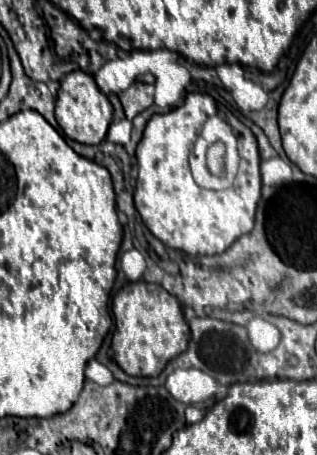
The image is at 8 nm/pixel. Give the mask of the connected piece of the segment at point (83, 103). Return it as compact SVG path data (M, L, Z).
M75 70L61 80L61 88L55 102L55 116L59 128L67 138L77 140L81 144L99 144L105 138L109 122L113 118L113 106L107 96L95 86L93 76L83 70Z

